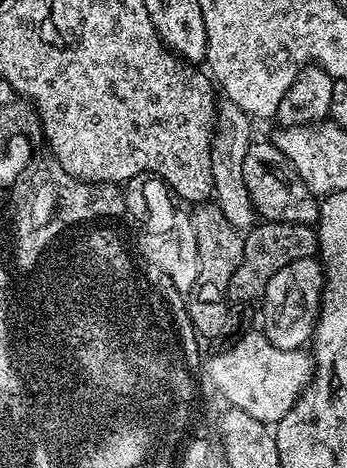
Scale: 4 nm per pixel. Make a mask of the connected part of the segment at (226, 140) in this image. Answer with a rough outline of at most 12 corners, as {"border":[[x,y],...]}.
{"border":[[237,104],[215,109],[214,200],[230,226],[258,220],[242,178],[253,121]]}

